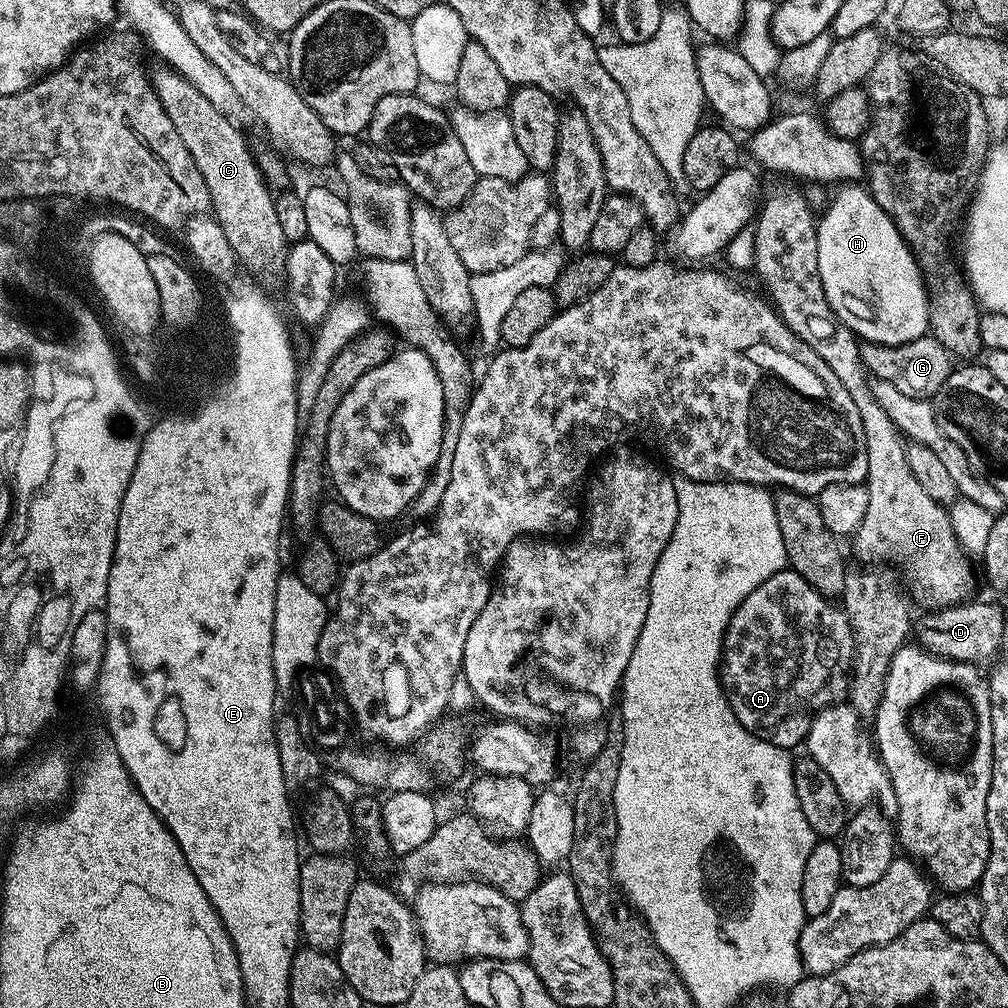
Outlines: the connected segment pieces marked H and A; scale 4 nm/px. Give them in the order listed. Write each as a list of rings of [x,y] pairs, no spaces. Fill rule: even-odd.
[[[848,182],[836,190],[832,205],[825,210],[824,217],[819,217],[816,225],[818,274],[822,278],[826,302],[830,302],[834,314],[861,341],[886,346],[914,342],[929,331],[926,276],[915,252],[909,248],[902,234],[896,231],[896,224],[886,210],[874,202],[867,187]]]
[[[785,570],[766,578],[766,582],[762,582],[762,586],[754,589],[738,606],[738,610],[732,613],[730,626],[724,630],[724,651],[718,657],[720,662],[718,679],[721,686],[724,687],[724,693],[730,702],[735,720],[742,722],[742,726],[746,726],[746,730],[750,730],[753,736],[762,738],[765,744],[773,744],[782,750],[792,750],[795,744],[803,745],[807,741],[810,726],[822,709],[829,708],[832,704],[839,704],[847,697],[854,657],[856,657],[854,638],[850,630],[848,616],[844,613],[843,607],[818,590],[814,590],[814,586],[810,586],[810,582],[806,582],[806,578],[802,578],[798,573],[791,570]]]

